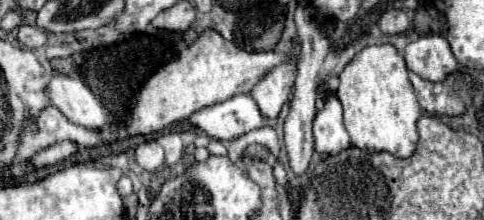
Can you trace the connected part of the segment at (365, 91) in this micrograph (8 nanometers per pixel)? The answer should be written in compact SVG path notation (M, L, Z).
M389 42L365 46L361 52L355 54L355 58L345 66L345 70L339 74L339 88L337 98L343 104L343 120L345 128L351 136L351 144L361 150L373 150L373 152L389 152L397 158L407 158L413 154L417 144L417 120L421 118L421 108L415 98L415 90L407 78L407 66L403 56L397 52L397 48Z

